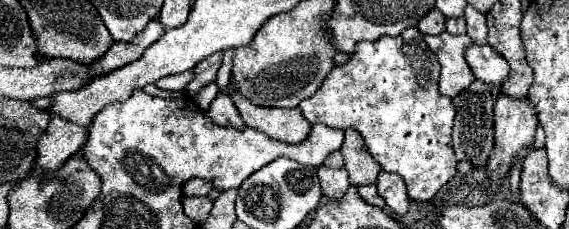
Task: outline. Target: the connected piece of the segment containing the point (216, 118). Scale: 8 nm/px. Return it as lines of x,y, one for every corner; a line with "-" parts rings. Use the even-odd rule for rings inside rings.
219,94
219,96
211,102
209,114
211,114
211,118
213,118
213,122
215,122
217,126
233,126
233,128
237,128
237,130
243,130
243,128
245,128
245,122
241,120
239,110
235,108
231,96
227,96
227,94

